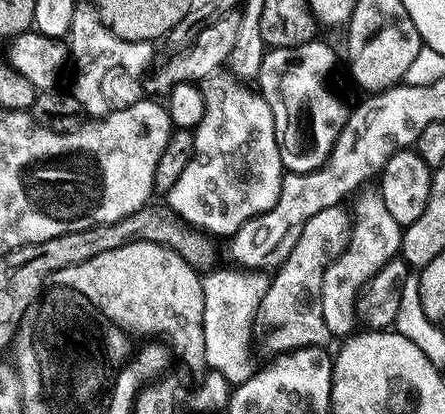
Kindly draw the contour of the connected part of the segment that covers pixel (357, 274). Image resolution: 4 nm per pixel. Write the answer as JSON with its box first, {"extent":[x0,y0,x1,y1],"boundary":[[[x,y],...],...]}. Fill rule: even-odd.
{"extent":[322,189,403,336],"boundary":[[[368,189],[357,191],[353,199],[355,202],[349,241],[343,247],[342,253],[328,264],[322,280],[322,315],[332,336],[346,336],[355,329],[354,301],[358,298],[358,290],[372,276],[376,276],[376,272],[380,272],[380,268],[384,268],[388,260],[399,257],[402,249],[403,227],[396,220],[392,220],[381,193],[377,189]]]}

